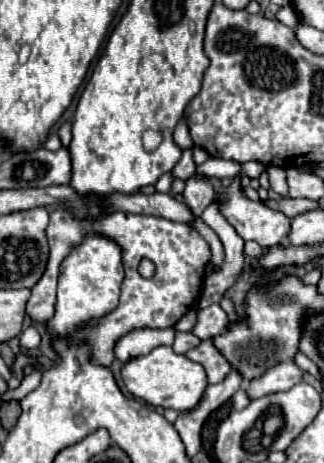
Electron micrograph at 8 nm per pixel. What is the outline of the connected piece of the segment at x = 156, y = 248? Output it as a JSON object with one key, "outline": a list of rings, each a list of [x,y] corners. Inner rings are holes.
{"outline":[[[58,208],[56,212],[50,214],[50,224],[46,230],[50,238],[50,260],[44,276],[32,288],[32,296],[26,306],[26,312],[32,320],[44,324],[54,314],[60,262],[70,254],[72,246],[80,244],[84,240],[84,234],[92,230],[116,240],[122,246],[122,260],[126,268],[126,278],[122,282],[118,308],[108,316],[88,322],[82,330],[82,336],[90,338],[92,360],[96,364],[110,366],[114,362],[114,346],[122,336],[138,328],[170,328],[196,304],[202,290],[206,264],[210,262],[212,252],[208,242],[190,224],[180,224],[158,216],[144,216],[130,212],[112,212],[96,220],[78,220],[68,210]],[[142,258],[148,258],[156,264],[156,274],[150,280],[140,278],[140,274],[136,272],[138,262]]]}

